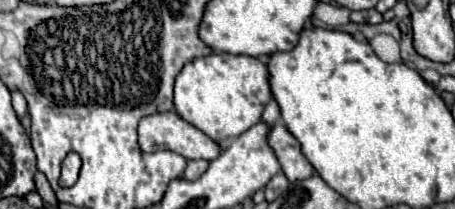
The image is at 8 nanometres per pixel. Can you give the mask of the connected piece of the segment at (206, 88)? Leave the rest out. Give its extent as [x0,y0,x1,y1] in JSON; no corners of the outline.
[174,53,272,141]

